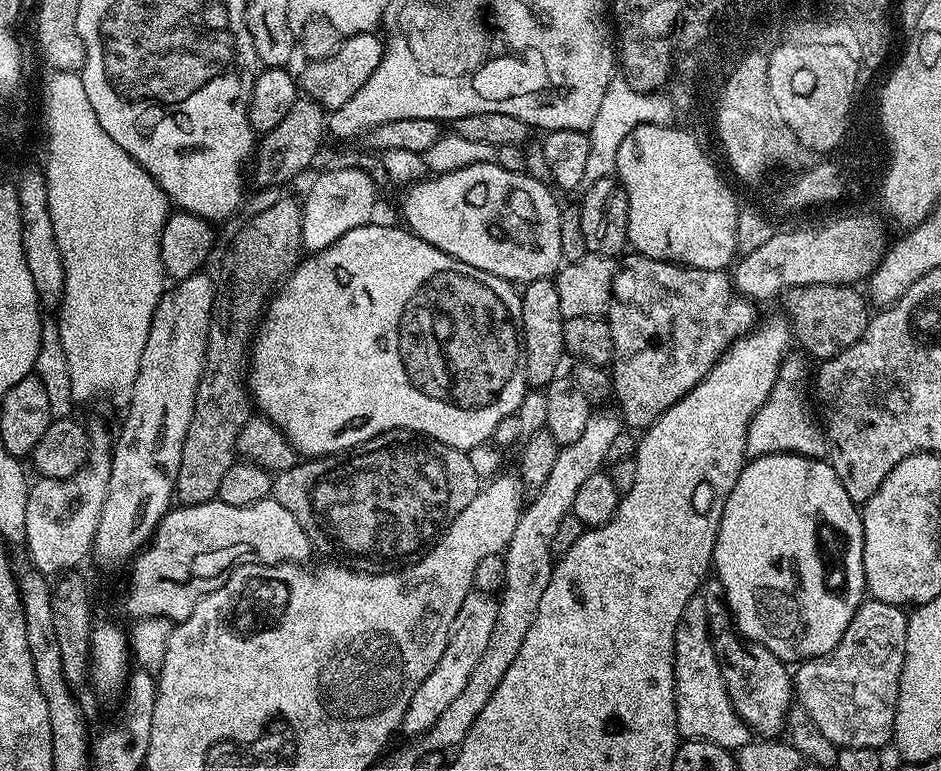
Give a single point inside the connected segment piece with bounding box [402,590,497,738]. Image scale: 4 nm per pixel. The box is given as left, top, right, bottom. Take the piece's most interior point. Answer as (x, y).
(470, 632)

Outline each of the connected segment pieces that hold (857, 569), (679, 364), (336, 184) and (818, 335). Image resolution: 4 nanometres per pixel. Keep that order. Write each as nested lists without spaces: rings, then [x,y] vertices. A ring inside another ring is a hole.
[[[774,454],[749,459],[740,472],[738,482],[734,482],[734,490],[730,490],[730,498],[726,498],[726,506],[722,510],[722,522],[718,530],[718,538],[712,555],[715,579],[724,587],[724,599],[727,611],[736,619],[735,627],[741,636],[766,646],[778,659],[785,662],[803,662],[813,660],[816,656],[826,656],[838,646],[842,634],[846,634],[846,626],[850,626],[850,618],[859,610],[866,599],[864,586],[864,517],[861,509],[846,494],[846,486],[838,478],[838,474],[827,459],[815,460],[794,454]]]
[[[632,254],[628,265],[625,268],[623,265],[616,273],[612,304],[606,313],[610,338],[614,342],[610,361],[612,396],[623,423],[632,430],[646,430],[664,411],[674,406],[674,402],[690,394],[690,390],[710,374],[728,347],[757,327],[756,308],[753,301],[736,291],[727,271],[685,268],[682,264]]]
[[[332,168],[329,172],[324,172],[312,184],[312,189],[308,192],[308,197],[303,197],[302,211],[302,244],[309,253],[320,252],[326,246],[330,246],[334,242],[338,242],[338,238],[342,238],[342,234],[350,234],[350,230],[354,230],[363,224],[373,223],[372,215],[374,214],[374,206],[378,203],[376,196],[376,184],[363,172],[360,168]]]
[[[808,284],[804,288],[790,288],[783,293],[783,315],[795,339],[816,362],[823,362],[842,354],[866,330],[870,319],[869,301],[863,291],[846,284]]]

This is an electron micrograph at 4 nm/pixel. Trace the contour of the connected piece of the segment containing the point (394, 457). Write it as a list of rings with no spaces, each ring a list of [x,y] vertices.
[[[394,431],[346,452],[296,463],[271,481],[271,495],[298,518],[317,553],[329,552],[357,572],[378,572],[419,560],[481,487],[468,453]]]

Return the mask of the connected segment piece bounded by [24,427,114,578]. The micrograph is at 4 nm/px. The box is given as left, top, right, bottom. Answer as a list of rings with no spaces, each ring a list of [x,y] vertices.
[[[92,428],[88,461],[70,478],[40,478],[29,487],[26,502],[26,538],[24,544],[28,548],[31,567],[52,578],[57,574],[73,571],[92,552],[92,543],[98,534],[98,526],[102,518],[102,506],[106,506],[106,494],[110,490],[110,470],[112,469],[113,441],[100,428]]]

